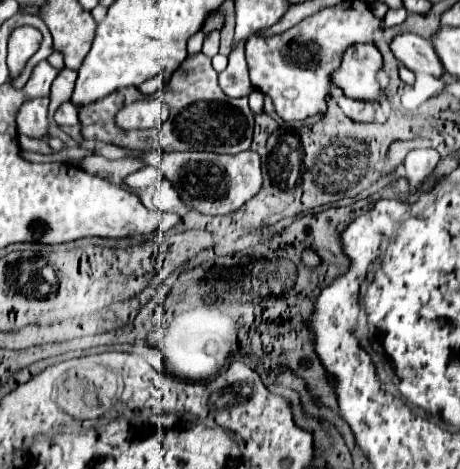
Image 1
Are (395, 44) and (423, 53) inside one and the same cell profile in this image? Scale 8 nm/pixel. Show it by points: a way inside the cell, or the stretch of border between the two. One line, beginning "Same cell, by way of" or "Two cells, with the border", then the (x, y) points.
Same cell, by way of (416, 40)

